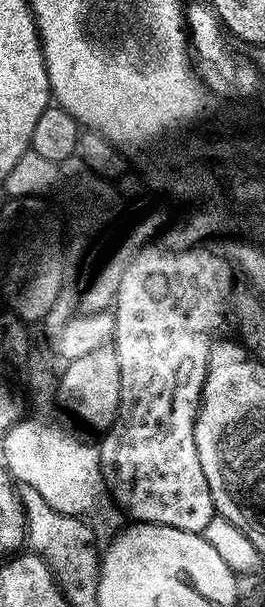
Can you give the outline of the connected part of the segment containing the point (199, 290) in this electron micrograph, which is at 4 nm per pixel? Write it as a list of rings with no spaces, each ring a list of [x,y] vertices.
[[[147,245],[140,250],[132,261],[126,266],[125,273],[122,276],[122,283],[118,288],[119,298],[115,302],[114,315],[116,315],[116,331],[118,333],[116,337],[116,356],[114,356],[114,362],[118,373],[122,380],[122,399],[126,404],[126,410],[121,409],[116,413],[116,422],[108,428],[107,431],[103,432],[102,438],[104,439],[101,443],[98,443],[98,454],[100,456],[100,474],[103,476],[103,486],[107,487],[109,494],[115,500],[117,507],[121,512],[133,515],[133,520],[141,523],[157,523],[158,526],[162,527],[173,527],[174,529],[182,529],[183,531],[194,531],[202,533],[206,529],[206,525],[210,525],[213,515],[216,514],[216,506],[212,500],[212,494],[210,493],[210,485],[206,481],[206,473],[202,473],[202,465],[198,461],[198,449],[196,448],[196,442],[194,441],[194,429],[196,428],[196,413],[200,410],[200,395],[204,392],[204,378],[208,372],[208,361],[210,356],[213,354],[212,342],[216,339],[216,334],[224,327],[224,318],[229,318],[230,315],[230,296],[233,294],[232,291],[232,271],[234,275],[234,267],[231,262],[223,254],[215,255],[212,251],[200,251],[204,249],[184,249],[188,251],[167,251],[164,247],[156,247],[157,245]]]

